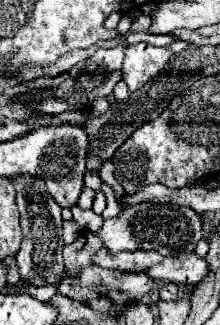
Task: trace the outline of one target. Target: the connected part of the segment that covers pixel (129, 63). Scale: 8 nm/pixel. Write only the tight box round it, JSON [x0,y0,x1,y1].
[124,42,172,92]

